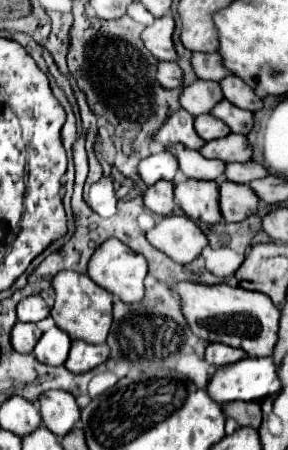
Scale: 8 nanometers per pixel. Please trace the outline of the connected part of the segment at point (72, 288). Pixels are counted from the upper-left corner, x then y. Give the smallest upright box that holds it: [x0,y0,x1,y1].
[51,271,113,345]

